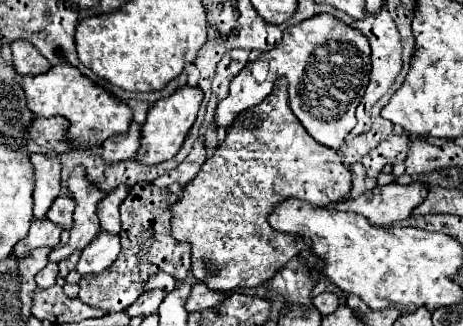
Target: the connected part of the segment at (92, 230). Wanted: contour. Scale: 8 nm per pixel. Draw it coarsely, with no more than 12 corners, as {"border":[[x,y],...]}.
{"border":[[74,167],[68,189],[76,201],[70,241],[54,247],[48,261],[84,249],[98,233],[96,205],[104,191]]}

